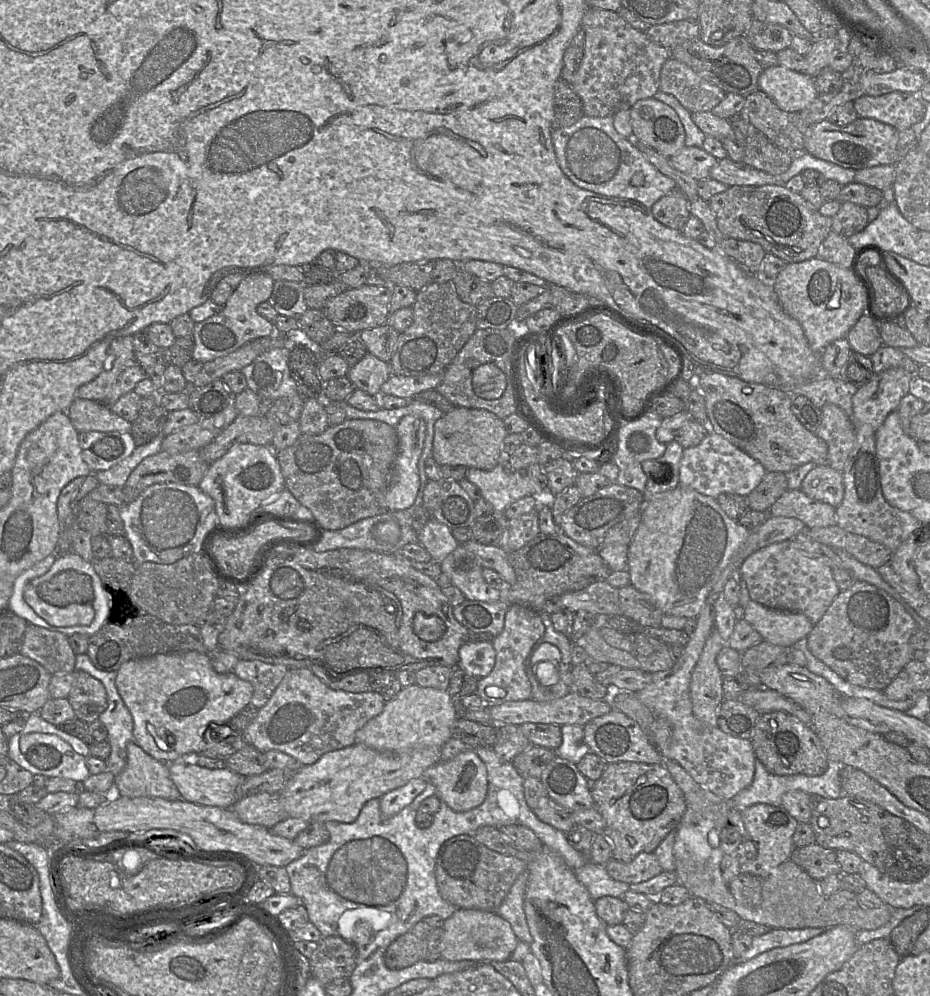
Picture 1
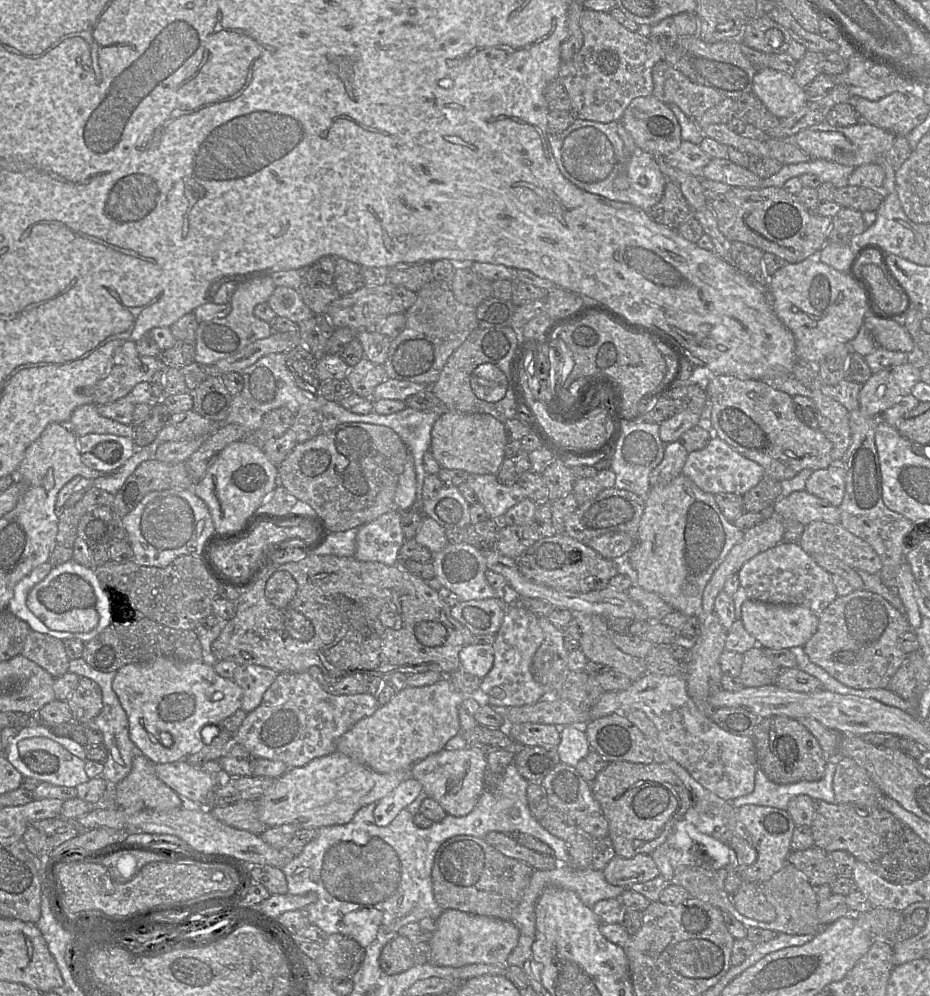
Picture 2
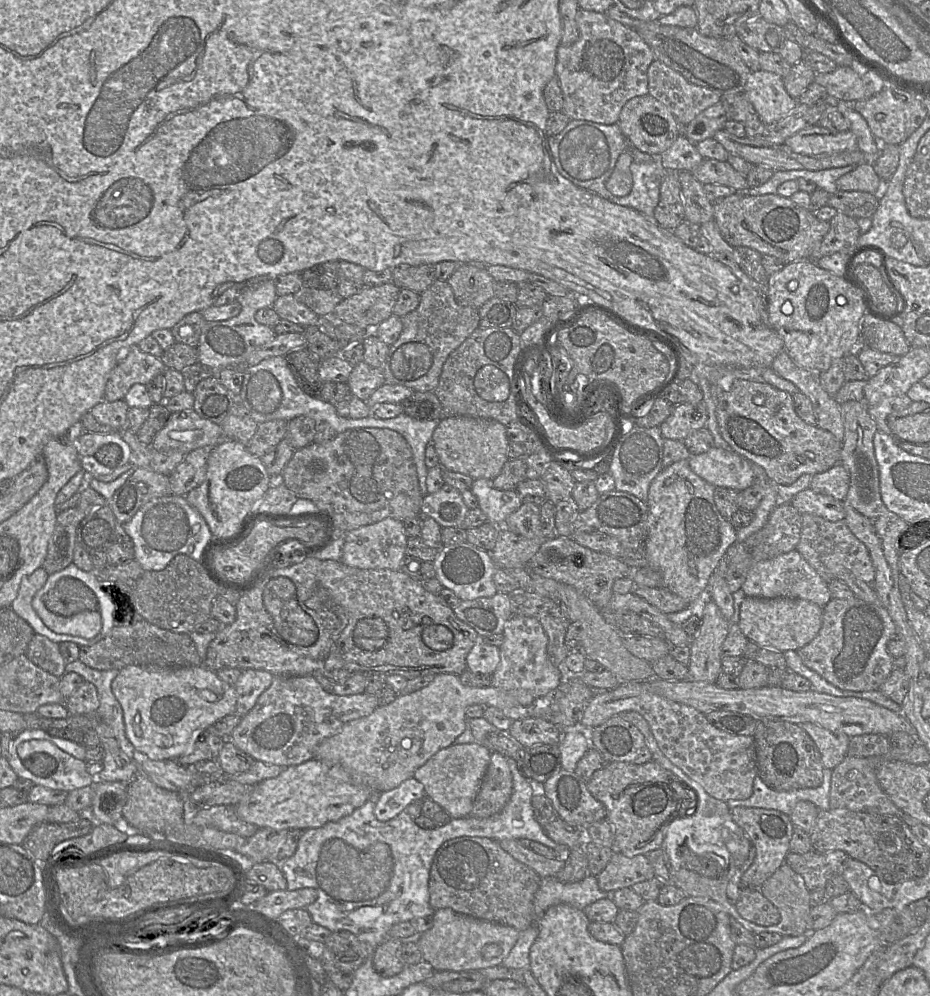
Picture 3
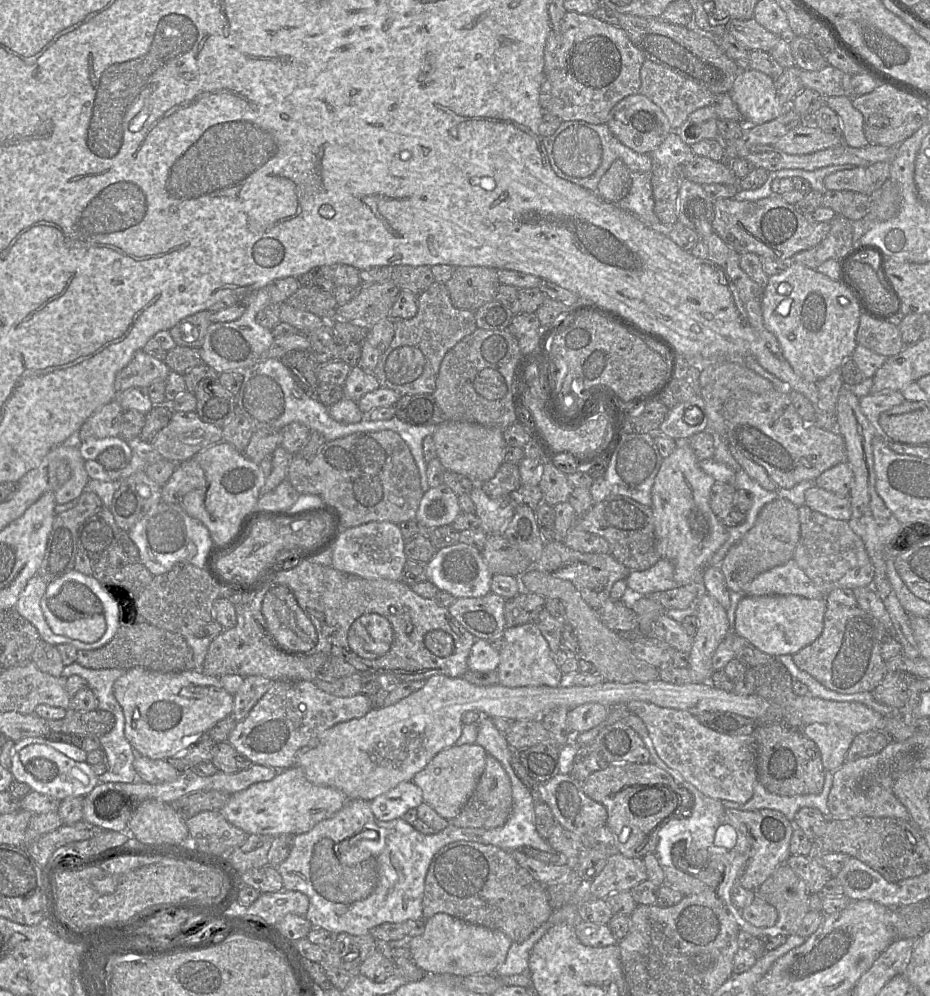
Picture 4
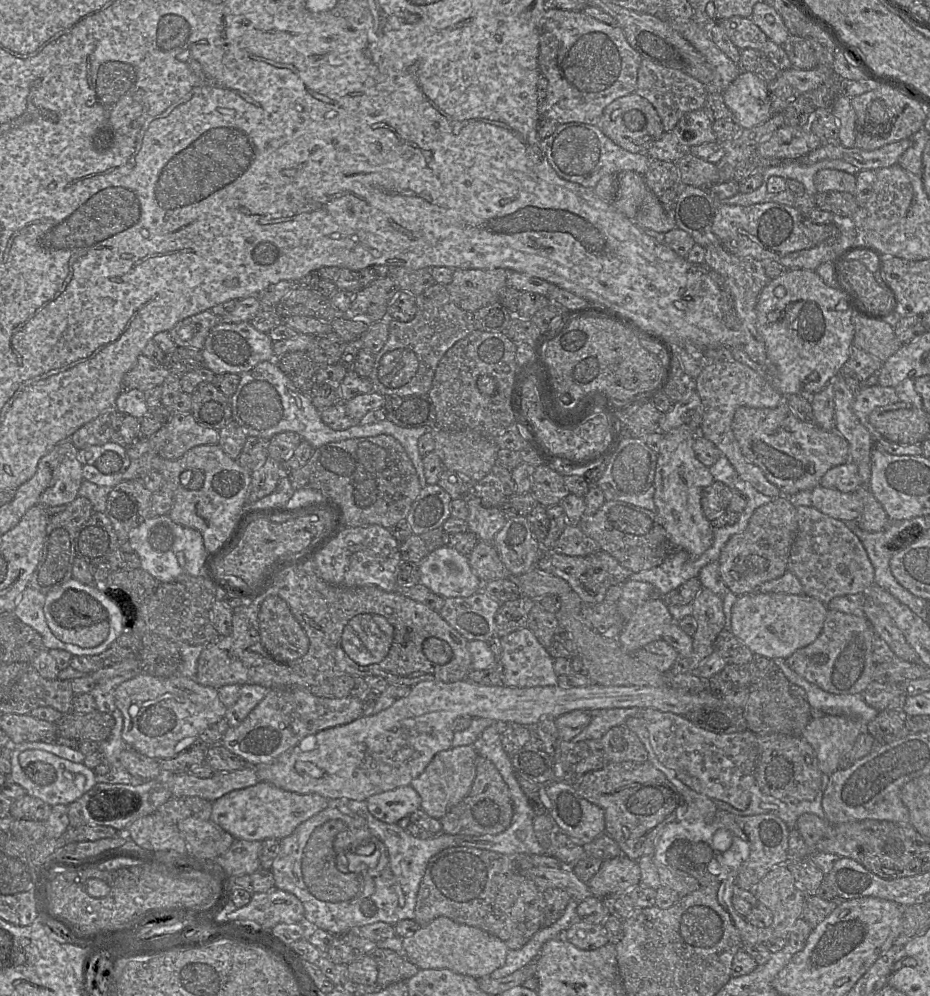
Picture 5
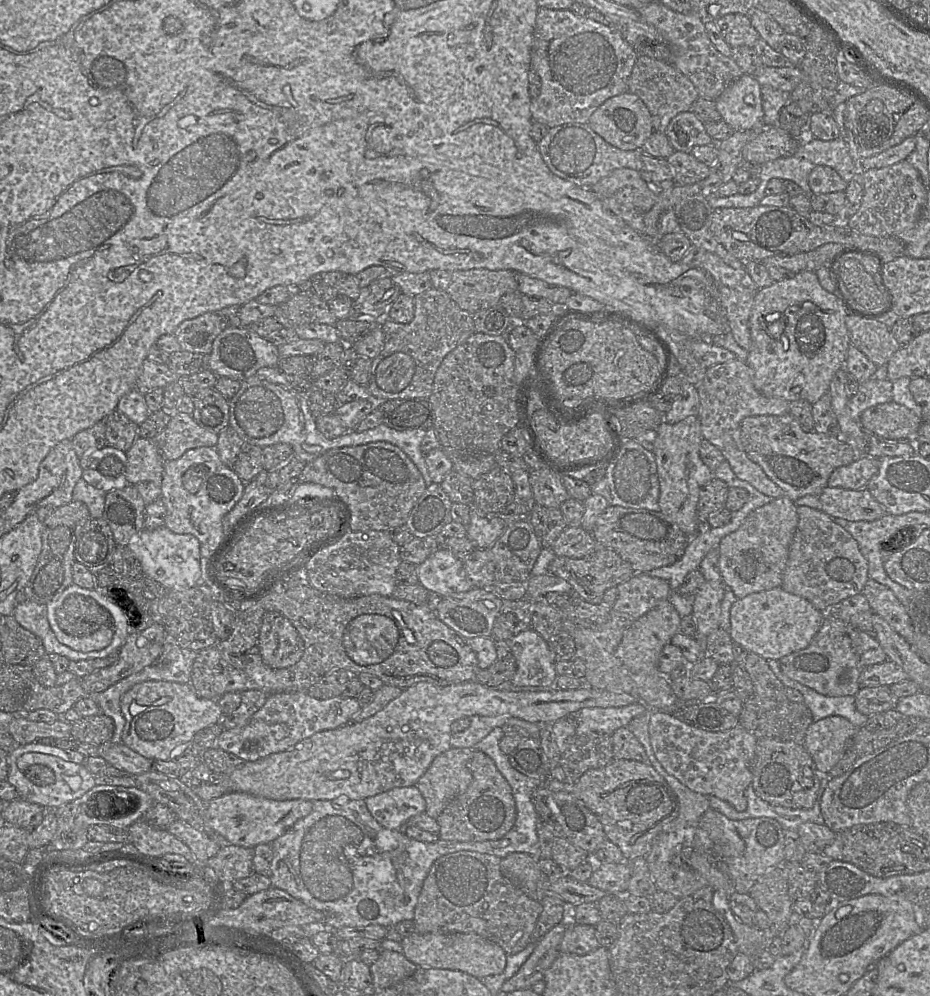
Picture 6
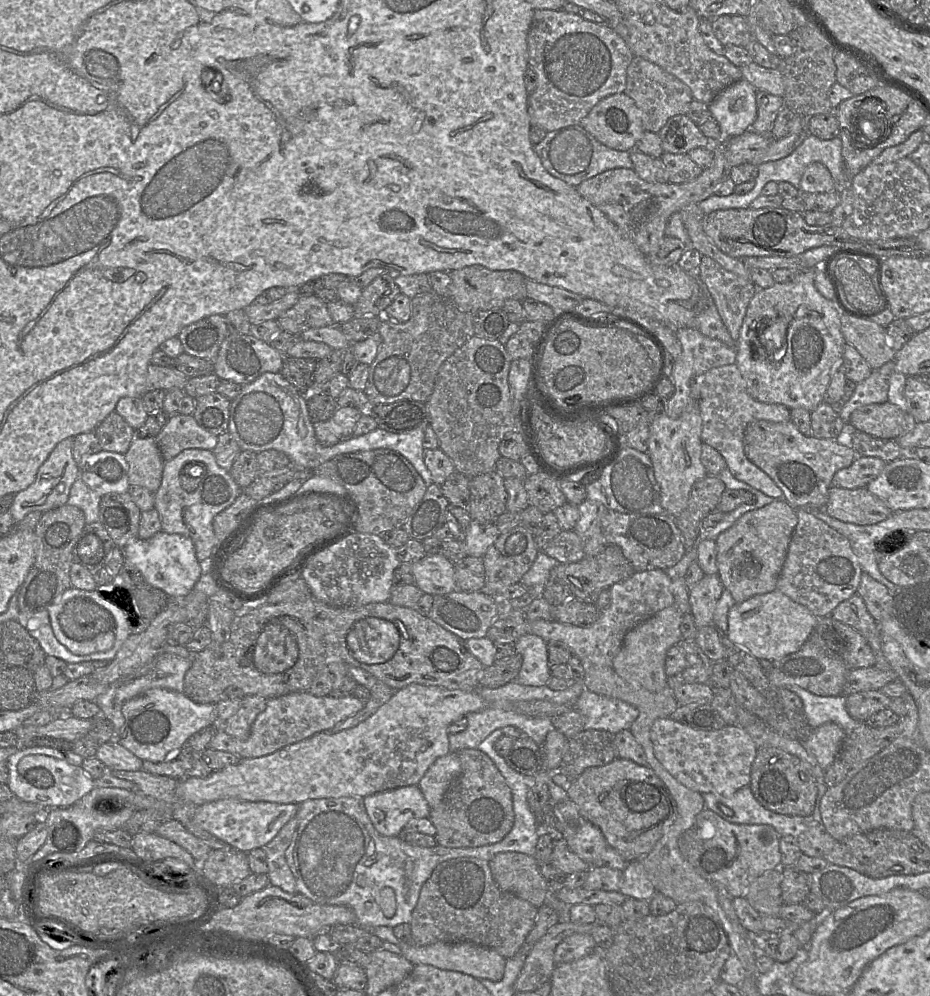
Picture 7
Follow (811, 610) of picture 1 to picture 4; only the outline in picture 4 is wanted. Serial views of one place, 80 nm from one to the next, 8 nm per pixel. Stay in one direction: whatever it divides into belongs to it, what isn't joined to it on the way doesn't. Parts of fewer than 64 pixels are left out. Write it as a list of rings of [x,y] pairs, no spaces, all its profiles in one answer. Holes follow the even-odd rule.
[[[794,559],[756,576],[746,586],[743,594],[749,596],[798,595],[808,599],[824,598]]]

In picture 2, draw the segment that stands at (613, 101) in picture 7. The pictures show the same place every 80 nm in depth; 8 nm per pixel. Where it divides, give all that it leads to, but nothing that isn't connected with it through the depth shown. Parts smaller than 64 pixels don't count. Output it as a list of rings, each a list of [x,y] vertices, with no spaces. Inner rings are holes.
[[[653,95],[634,98],[620,122],[641,150],[656,157],[675,151],[682,142],[675,115]]]

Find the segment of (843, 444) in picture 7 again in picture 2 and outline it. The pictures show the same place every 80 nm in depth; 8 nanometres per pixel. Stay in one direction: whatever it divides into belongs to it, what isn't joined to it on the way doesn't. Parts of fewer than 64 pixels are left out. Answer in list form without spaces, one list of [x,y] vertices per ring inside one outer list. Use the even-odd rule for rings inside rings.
[[[722,374],[707,375],[706,377],[699,377],[697,379],[704,379],[704,389],[711,402],[710,429],[712,429],[714,435],[726,442],[733,450],[738,452],[743,457],[759,464],[763,468],[766,476],[778,481],[783,481],[785,479],[793,478],[803,469],[824,469],[832,464],[832,443],[825,437],[825,435],[820,430],[812,429],[806,426],[797,418],[793,409],[792,397],[785,392],[776,390],[760,380],[740,380],[736,377]]]

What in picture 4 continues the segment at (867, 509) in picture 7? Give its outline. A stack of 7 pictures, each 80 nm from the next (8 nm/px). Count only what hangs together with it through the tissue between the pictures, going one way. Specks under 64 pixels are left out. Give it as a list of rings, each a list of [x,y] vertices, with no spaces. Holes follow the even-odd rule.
[[[816,485],[806,490],[805,506],[829,518],[847,522],[852,513],[849,496],[840,497]]]

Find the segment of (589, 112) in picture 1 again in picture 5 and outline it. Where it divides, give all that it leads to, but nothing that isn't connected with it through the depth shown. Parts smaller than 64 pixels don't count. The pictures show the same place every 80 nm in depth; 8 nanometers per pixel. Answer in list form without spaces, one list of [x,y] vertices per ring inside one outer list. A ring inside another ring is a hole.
[[[548,7],[542,19],[538,56],[539,69],[548,81],[546,97],[539,104],[540,117],[552,119],[557,125],[569,122],[597,125],[610,103],[636,91],[641,60],[618,25],[605,24],[582,11]]]

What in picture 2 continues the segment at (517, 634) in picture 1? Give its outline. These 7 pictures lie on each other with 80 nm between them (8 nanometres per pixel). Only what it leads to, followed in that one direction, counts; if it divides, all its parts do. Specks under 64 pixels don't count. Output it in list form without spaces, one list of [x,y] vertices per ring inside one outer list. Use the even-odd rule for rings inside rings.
[[[512,604],[506,612],[494,642],[494,663],[489,673],[481,679],[480,691],[483,703],[494,709],[506,710],[511,707],[534,704],[551,696],[551,691],[537,682],[531,672],[534,655],[544,640],[544,631],[538,617],[519,604]],[[497,686],[504,691],[504,698],[492,696],[492,688]]]

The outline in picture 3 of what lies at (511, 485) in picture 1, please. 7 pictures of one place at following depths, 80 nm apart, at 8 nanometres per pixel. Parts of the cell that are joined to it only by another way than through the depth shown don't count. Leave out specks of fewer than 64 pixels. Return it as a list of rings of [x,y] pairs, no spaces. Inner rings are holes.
[[[475,479],[471,491],[487,516],[487,522],[497,526],[503,526],[506,518],[523,503],[516,490],[498,490],[492,480]]]

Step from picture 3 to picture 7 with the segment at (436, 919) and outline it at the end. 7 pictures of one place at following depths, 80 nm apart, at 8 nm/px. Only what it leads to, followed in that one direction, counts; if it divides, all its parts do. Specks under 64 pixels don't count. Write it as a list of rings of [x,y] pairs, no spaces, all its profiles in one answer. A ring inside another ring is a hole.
[[[401,942],[402,956],[414,965],[427,964],[443,970],[451,970],[471,975],[477,979],[500,980],[505,971],[506,960],[497,951],[471,942],[438,942],[417,946],[412,942]]]

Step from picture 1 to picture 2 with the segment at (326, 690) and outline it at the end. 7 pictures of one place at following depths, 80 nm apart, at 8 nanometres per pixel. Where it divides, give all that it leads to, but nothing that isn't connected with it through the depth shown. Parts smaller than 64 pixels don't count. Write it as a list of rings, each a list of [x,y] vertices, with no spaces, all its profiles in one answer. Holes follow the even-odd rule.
[[[308,671],[303,672],[281,672],[278,673],[277,677],[270,685],[270,687],[265,691],[260,705],[247,713],[246,718],[244,719],[241,726],[238,730],[233,733],[235,736],[235,741],[245,748],[247,748],[252,754],[257,758],[265,758],[270,760],[278,760],[284,762],[289,768],[290,767],[301,767],[306,765],[308,762],[314,758],[325,756],[334,752],[336,750],[336,743],[340,736],[347,732],[354,724],[356,724],[362,718],[371,716],[379,708],[380,704],[375,696],[362,693],[356,695],[333,695],[328,693],[323,689],[323,687],[309,674]]]

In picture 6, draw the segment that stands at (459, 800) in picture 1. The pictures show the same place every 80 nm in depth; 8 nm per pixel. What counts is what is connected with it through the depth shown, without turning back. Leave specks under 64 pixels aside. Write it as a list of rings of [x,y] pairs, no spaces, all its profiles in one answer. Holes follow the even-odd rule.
[[[451,748],[437,756],[415,786],[421,792],[425,803],[425,813],[436,819],[444,808],[458,795],[466,791],[472,781],[469,759],[473,749]]]

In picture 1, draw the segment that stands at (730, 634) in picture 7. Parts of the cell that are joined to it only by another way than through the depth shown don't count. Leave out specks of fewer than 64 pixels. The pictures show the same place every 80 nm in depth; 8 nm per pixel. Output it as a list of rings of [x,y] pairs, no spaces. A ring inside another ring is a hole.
[[[753,600],[745,605],[742,618],[763,640],[782,647],[807,637],[814,626],[803,613],[769,608]]]

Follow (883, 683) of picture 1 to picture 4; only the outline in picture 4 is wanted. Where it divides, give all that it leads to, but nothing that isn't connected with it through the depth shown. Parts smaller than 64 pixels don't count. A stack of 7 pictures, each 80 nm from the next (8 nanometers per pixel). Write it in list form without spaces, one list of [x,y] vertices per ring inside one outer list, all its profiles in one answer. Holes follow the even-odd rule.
[[[827,604],[821,635],[792,656],[795,665],[829,690],[840,694],[872,692],[885,677],[881,642],[887,635],[882,624],[858,606]]]

